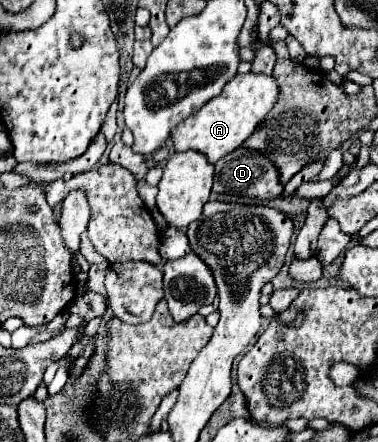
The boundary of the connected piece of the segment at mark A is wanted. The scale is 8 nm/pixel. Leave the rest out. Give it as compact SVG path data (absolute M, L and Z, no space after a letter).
M237 74L233 80L227 82L223 92L209 100L199 112L191 114L187 120L177 124L171 132L171 140L175 146L175 152L185 152L185 150L195 150L205 154L209 164L215 164L219 158L227 156L235 148L251 136L251 132L257 128L257 124L267 116L267 112L275 106L275 100L279 96L279 88L275 84L273 76L263 76L263 74Z

